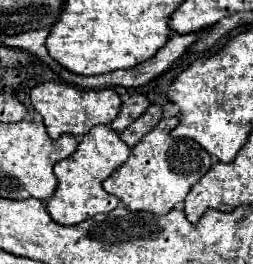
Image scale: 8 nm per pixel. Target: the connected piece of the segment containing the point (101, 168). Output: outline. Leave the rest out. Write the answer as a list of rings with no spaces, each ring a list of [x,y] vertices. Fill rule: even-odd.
[[[108,125],[94,127],[88,135],[84,135],[74,155],[54,165],[54,173],[58,177],[58,189],[46,203],[50,217],[60,225],[78,225],[98,213],[110,213],[112,209],[116,209],[120,199],[106,193],[102,189],[102,183],[126,163],[128,155],[130,147],[118,137],[116,131],[112,131]]]

